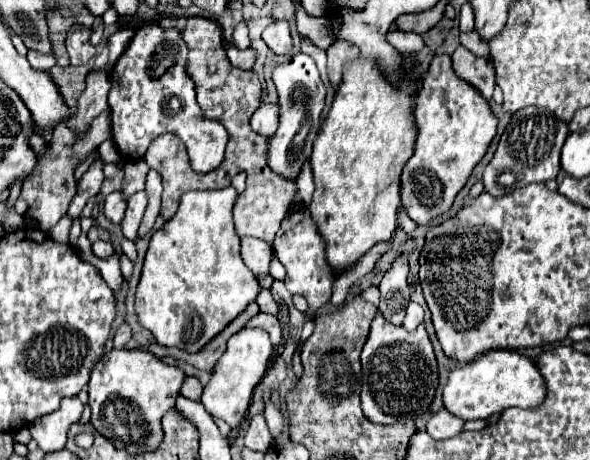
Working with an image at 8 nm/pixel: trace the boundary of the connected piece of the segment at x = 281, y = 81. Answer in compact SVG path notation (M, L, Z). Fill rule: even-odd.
M297 52L291 60L283 62L273 72L273 82L279 92L279 128L271 136L269 144L269 166L287 178L297 178L301 172L301 164L311 154L313 140L319 130L321 114L327 104L327 90L319 76L317 64L311 56Z

